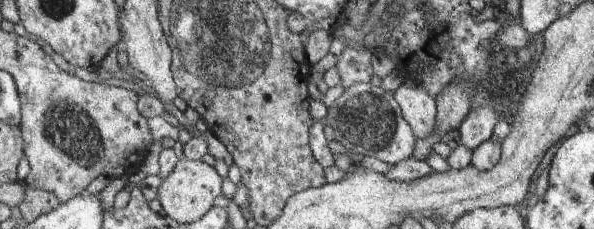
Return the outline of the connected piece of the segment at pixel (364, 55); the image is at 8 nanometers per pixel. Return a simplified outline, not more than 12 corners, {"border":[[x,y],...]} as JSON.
{"border":[[344,47],[335,63],[343,88],[372,78],[366,49]]}

